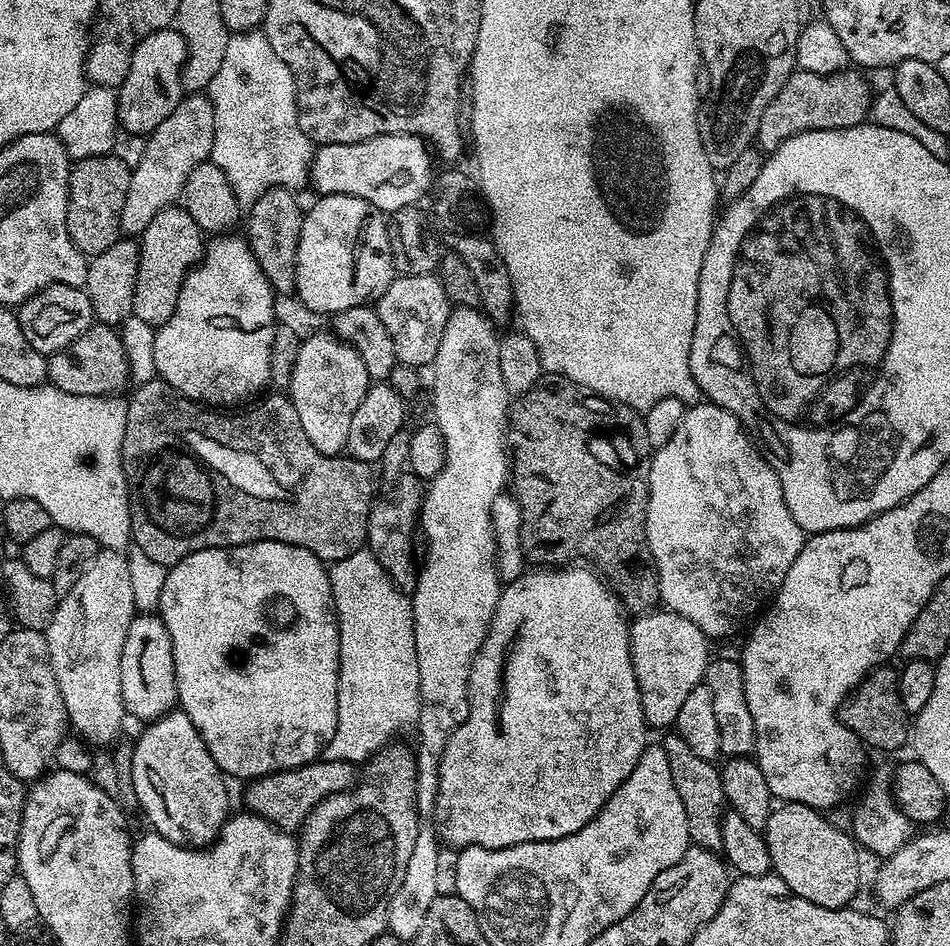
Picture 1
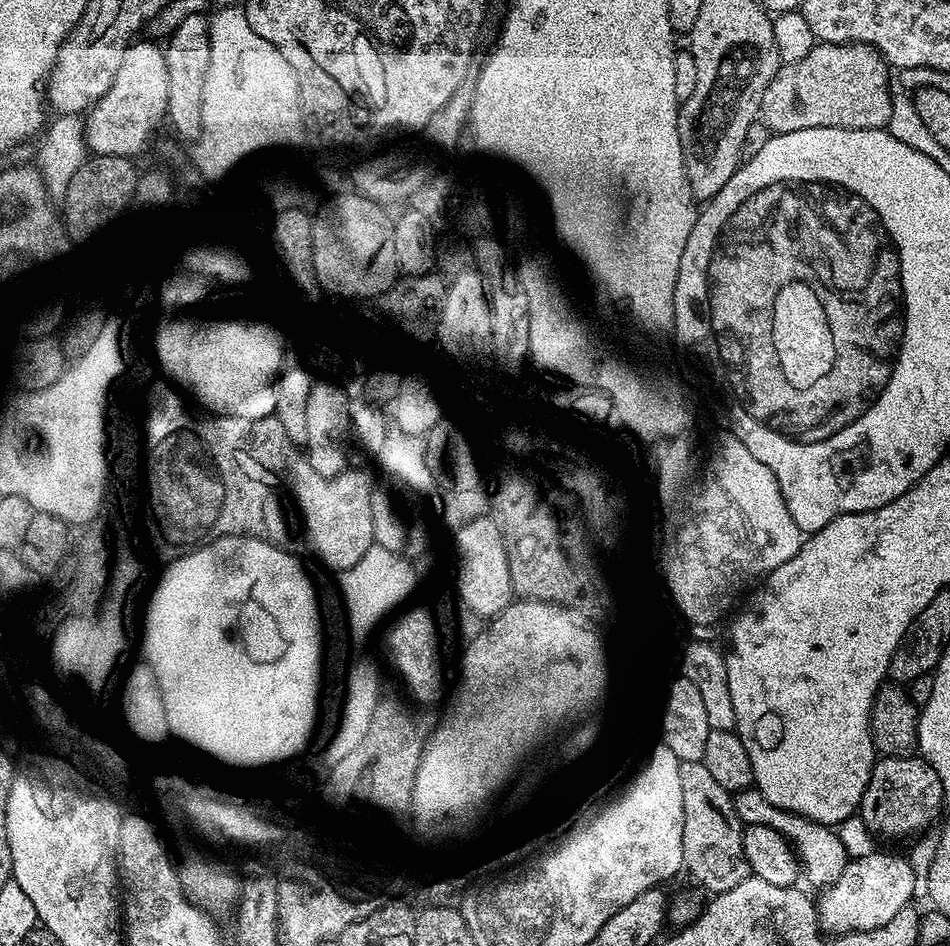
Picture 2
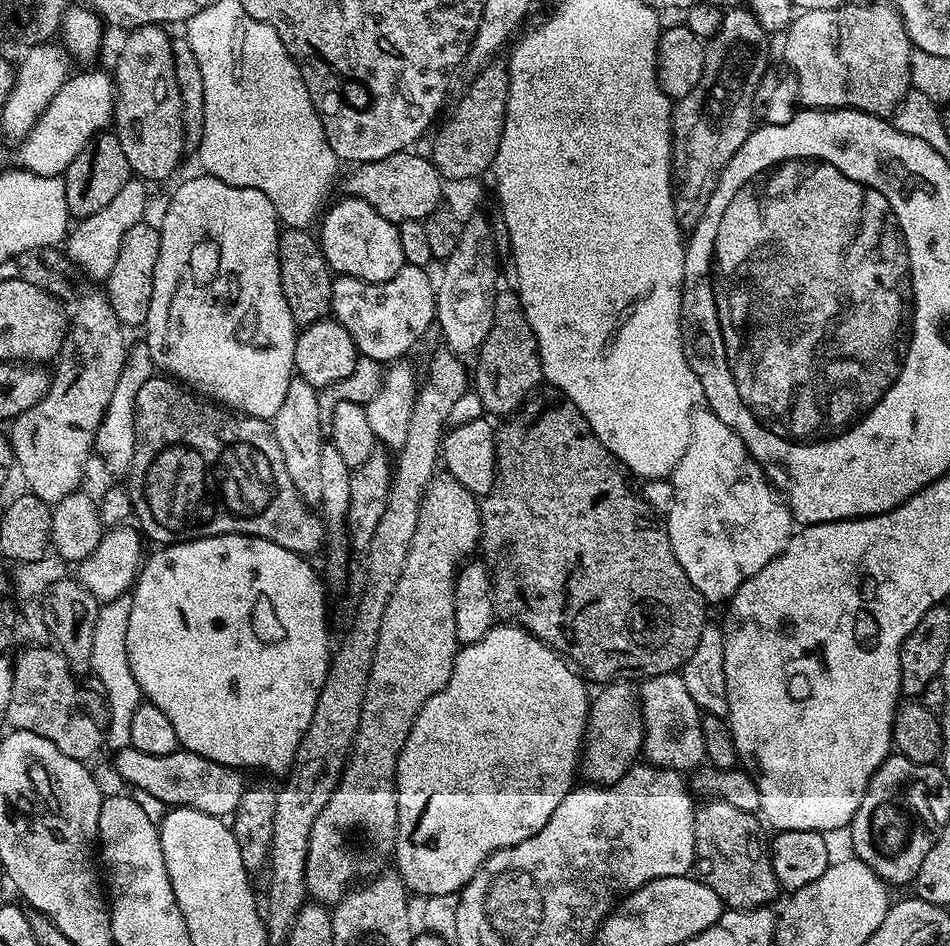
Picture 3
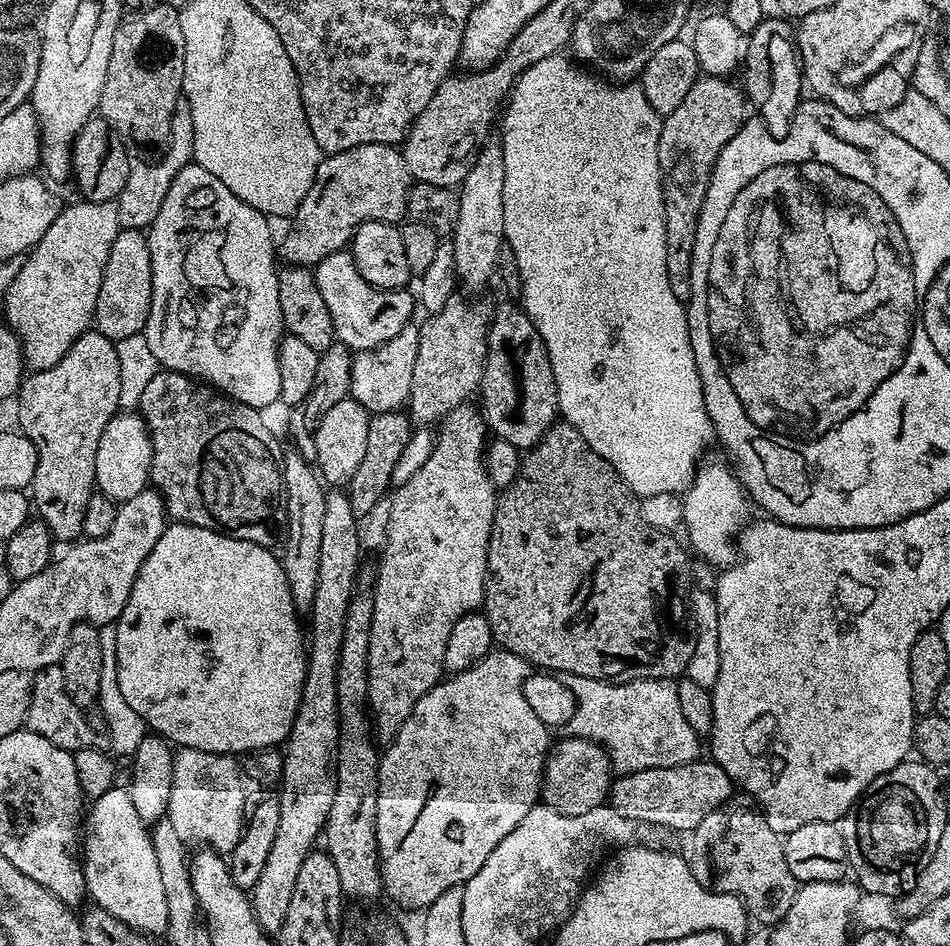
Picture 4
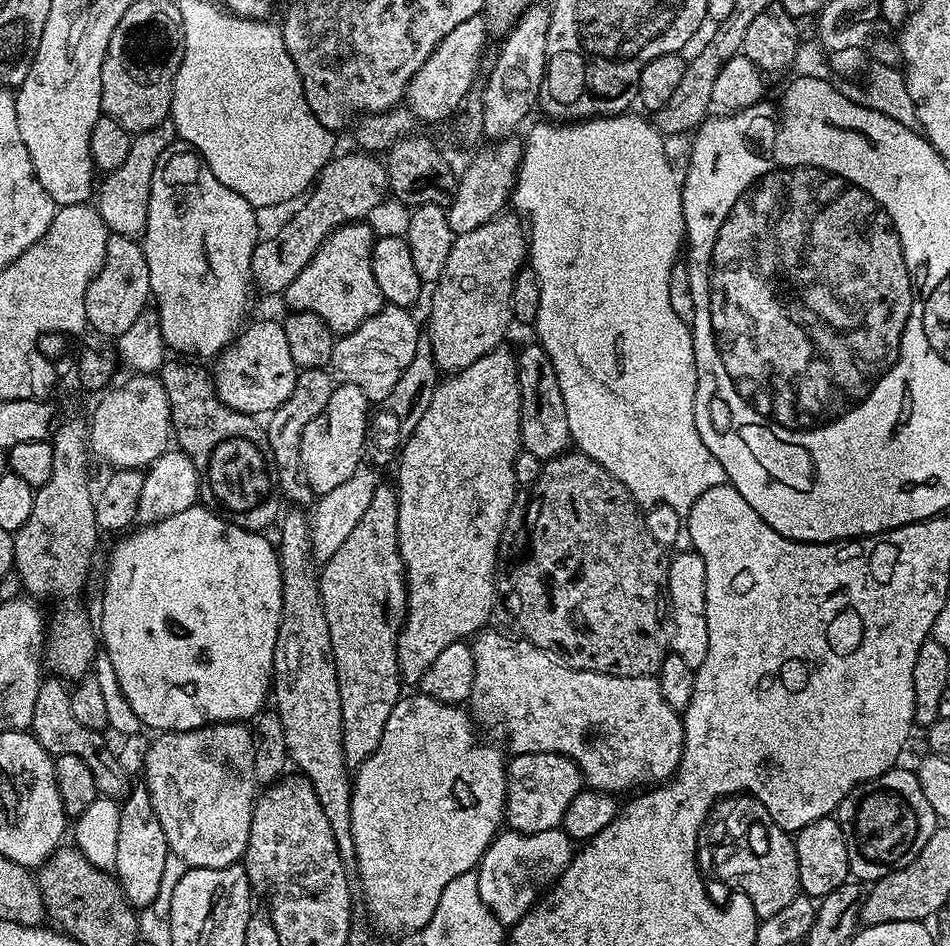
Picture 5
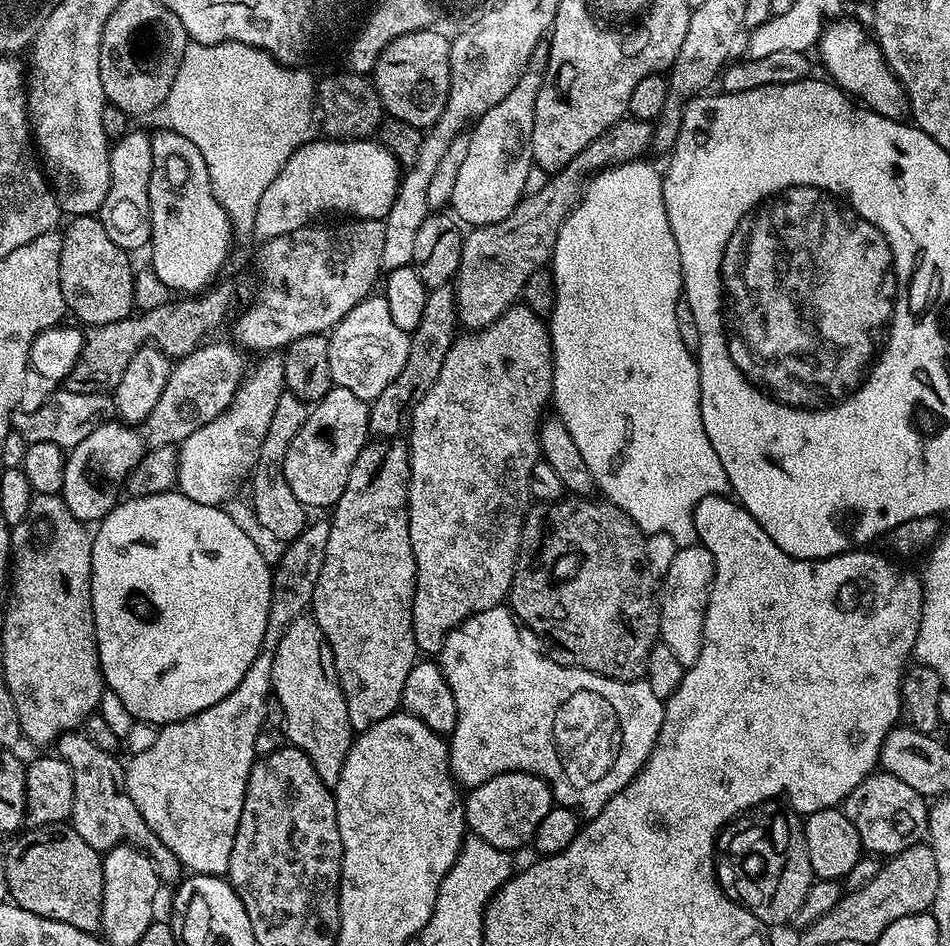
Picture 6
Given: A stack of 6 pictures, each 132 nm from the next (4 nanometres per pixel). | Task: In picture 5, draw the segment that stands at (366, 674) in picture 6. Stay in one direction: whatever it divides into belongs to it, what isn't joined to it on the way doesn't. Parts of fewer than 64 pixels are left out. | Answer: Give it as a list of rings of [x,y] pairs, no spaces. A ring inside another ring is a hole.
[[[381,486],[374,490],[366,514],[358,518],[350,538],[338,546],[338,554],[323,561],[318,572],[322,610],[326,610],[326,626],[330,626],[330,642],[334,654],[334,666],[338,678],[338,698],[342,698],[342,746],[349,766],[366,762],[378,742],[382,742],[382,730],[386,730],[386,718],[402,695],[400,667],[396,657],[396,639],[404,627],[404,616],[408,612],[408,581],[404,564],[398,550],[398,502],[392,486]]]

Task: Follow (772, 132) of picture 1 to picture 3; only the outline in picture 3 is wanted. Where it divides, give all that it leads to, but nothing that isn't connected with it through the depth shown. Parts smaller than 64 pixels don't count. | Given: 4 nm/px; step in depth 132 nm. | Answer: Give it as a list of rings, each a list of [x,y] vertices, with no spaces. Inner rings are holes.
[[[846,2],[834,10],[800,12],[786,29],[784,60],[792,67],[798,100],[808,110],[853,108],[871,116],[888,118],[905,100],[912,88],[914,49],[908,41],[904,20],[887,3],[852,4]]]

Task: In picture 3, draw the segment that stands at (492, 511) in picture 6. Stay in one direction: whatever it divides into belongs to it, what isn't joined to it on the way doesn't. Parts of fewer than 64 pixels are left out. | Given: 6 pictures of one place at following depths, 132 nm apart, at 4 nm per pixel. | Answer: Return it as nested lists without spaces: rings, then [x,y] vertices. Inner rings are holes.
[[[437,475],[424,491],[418,530],[404,572],[394,594],[390,594],[390,602],[386,602],[386,614],[382,614],[378,646],[348,761],[330,802],[326,802],[314,830],[310,830],[304,886],[313,901],[325,906],[339,904],[353,885],[379,876],[393,859],[398,834],[398,758],[421,706],[452,677],[458,651],[454,630],[456,574],[469,559],[468,552],[477,551],[479,542],[477,497],[453,476]]]

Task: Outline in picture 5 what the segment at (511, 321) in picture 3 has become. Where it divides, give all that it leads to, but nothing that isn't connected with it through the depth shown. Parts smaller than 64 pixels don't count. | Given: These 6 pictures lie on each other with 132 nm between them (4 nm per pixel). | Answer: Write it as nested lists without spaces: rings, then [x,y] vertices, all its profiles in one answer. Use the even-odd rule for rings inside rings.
[[[531,342],[524,349],[519,349],[516,357],[516,373],[520,387],[520,442],[523,451],[534,454],[538,459],[553,460],[569,451],[572,444],[570,422],[566,422],[566,402],[562,402],[562,386],[558,386],[558,374],[554,370],[554,362],[546,354],[546,350],[539,342]]]

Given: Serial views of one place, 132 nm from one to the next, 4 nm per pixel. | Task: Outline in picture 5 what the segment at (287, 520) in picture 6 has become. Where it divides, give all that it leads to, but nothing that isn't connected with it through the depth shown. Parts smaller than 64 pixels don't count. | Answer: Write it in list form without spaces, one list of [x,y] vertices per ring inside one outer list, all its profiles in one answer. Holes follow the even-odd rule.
[[[302,368],[297,371],[294,382],[294,392],[282,406],[278,406],[266,420],[266,435],[270,454],[274,454],[274,466],[276,467],[276,483],[283,495],[292,499],[296,506],[304,506],[308,499],[313,499],[314,493],[308,487],[304,471],[302,470],[302,430],[326,410],[326,402],[330,402],[330,394],[334,387],[334,376],[331,371],[322,368]]]

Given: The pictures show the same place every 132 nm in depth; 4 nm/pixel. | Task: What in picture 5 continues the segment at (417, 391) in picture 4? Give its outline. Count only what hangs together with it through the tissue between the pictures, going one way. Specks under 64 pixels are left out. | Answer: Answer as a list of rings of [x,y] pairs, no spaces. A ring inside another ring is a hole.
[[[500,214],[470,233],[457,235],[450,246],[450,258],[446,258],[446,266],[431,289],[432,309],[428,312],[426,338],[432,344],[432,357],[441,373],[460,372],[470,362],[478,362],[487,352],[501,347],[500,339],[507,334],[508,324],[513,323],[510,294],[514,294],[516,276],[528,260],[528,234],[515,215],[506,215]]]

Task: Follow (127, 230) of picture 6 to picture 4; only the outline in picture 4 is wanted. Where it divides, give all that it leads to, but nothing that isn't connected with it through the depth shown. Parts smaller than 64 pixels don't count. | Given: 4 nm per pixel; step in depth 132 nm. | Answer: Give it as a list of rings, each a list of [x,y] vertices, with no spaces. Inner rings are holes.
[[[181,98],[176,103],[176,109],[173,112],[173,121],[170,122],[166,147],[160,153],[165,152],[157,160],[150,161],[149,164],[133,163],[130,178],[126,178],[126,186],[122,186],[116,200],[121,229],[139,228],[147,230],[151,228],[154,218],[158,218],[158,210],[162,210],[162,201],[166,199],[166,190],[170,190],[170,182],[174,182],[178,170],[182,170],[187,164],[193,163],[193,150],[194,118],[190,118],[188,101]]]

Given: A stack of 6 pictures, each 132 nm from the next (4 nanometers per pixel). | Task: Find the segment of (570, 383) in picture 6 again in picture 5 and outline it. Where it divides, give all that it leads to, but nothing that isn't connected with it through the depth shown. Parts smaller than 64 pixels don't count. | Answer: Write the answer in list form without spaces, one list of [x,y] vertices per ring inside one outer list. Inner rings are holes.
[[[621,114],[621,115],[618,115],[618,116],[593,116],[593,117],[592,117],[592,119],[591,119],[591,120],[577,120],[577,121],[575,121],[575,122],[544,122],[544,123],[548,123],[548,124],[536,124],[536,125],[534,125],[534,126],[533,126],[533,128],[532,128],[532,129],[530,129],[530,130],[529,130],[529,132],[528,132],[528,137],[526,137],[526,138],[525,138],[525,139],[524,139],[524,138],[523,138],[523,140],[522,140],[522,147],[523,147],[523,156],[522,156],[522,158],[521,158],[521,160],[520,160],[520,166],[519,166],[519,171],[518,171],[518,172],[517,172],[517,173],[516,173],[516,184],[515,184],[515,188],[514,188],[514,189],[513,189],[513,190],[512,190],[512,195],[511,195],[511,199],[510,199],[510,204],[511,204],[511,207],[512,207],[512,208],[513,208],[513,206],[514,206],[514,207],[516,207],[516,208],[517,208],[517,210],[516,210],[516,209],[515,209],[515,211],[516,211],[516,212],[517,212],[517,213],[519,213],[519,215],[520,215],[520,216],[521,216],[521,217],[524,217],[524,216],[528,216],[528,220],[527,220],[527,219],[526,219],[526,231],[527,231],[527,234],[528,234],[528,260],[529,260],[529,261],[531,261],[531,263],[532,263],[532,265],[531,265],[531,269],[532,269],[532,273],[533,273],[533,274],[535,274],[535,275],[536,275],[536,277],[537,277],[537,278],[538,278],[538,290],[539,290],[539,291],[540,291],[540,297],[539,297],[539,298],[538,298],[538,318],[537,318],[537,319],[536,319],[536,323],[535,323],[535,325],[534,325],[534,331],[536,331],[536,336],[535,336],[535,339],[536,339],[536,340],[537,340],[537,341],[538,341],[538,342],[539,342],[539,343],[540,343],[540,344],[541,344],[541,346],[542,346],[542,347],[544,347],[544,349],[545,349],[545,350],[546,350],[546,354],[547,354],[547,355],[548,355],[548,357],[549,357],[549,358],[550,358],[550,362],[554,362],[554,370],[555,370],[555,371],[556,371],[556,373],[557,373],[557,374],[558,374],[558,386],[562,386],[562,402],[566,402],[566,422],[570,422],[570,434],[571,434],[571,435],[572,435],[572,444],[573,444],[573,445],[575,445],[575,447],[576,447],[576,448],[577,448],[577,449],[579,449],[579,451],[581,451],[581,452],[585,452],[585,454],[587,454],[587,456],[589,456],[589,457],[590,457],[590,458],[594,458],[594,462],[598,462],[598,466],[602,466],[602,467],[603,467],[603,468],[604,468],[604,469],[606,469],[606,470],[607,470],[607,472],[609,472],[609,473],[610,473],[610,474],[614,474],[614,478],[618,478],[618,482],[622,482],[622,486],[626,486],[626,490],[627,490],[627,491],[628,491],[628,493],[629,493],[629,494],[630,494],[630,495],[632,495],[632,499],[633,499],[633,500],[635,500],[635,501],[636,501],[636,503],[637,503],[637,505],[640,505],[640,506],[651,506],[651,505],[654,505],[654,504],[665,504],[665,505],[666,505],[666,506],[674,506],[674,510],[678,510],[678,511],[679,511],[679,512],[681,512],[681,514],[686,514],[686,513],[688,513],[688,511],[689,511],[689,510],[690,510],[690,506],[694,506],[694,502],[695,502],[695,501],[696,501],[696,500],[697,500],[697,498],[698,498],[698,497],[700,497],[700,495],[702,495],[702,494],[703,494],[703,492],[705,492],[705,491],[706,491],[706,490],[710,490],[710,489],[711,489],[711,488],[714,488],[714,487],[716,487],[716,486],[722,486],[722,485],[723,485],[723,484],[724,484],[724,483],[726,483],[726,470],[722,470],[722,462],[718,462],[718,458],[714,458],[714,454],[710,454],[710,450],[706,450],[706,442],[702,442],[702,438],[701,438],[701,437],[700,437],[700,435],[699,435],[699,434],[698,434],[698,426],[697,426],[697,425],[696,425],[696,423],[695,423],[695,422],[694,422],[694,394],[695,394],[695,393],[696,393],[696,363],[695,363],[695,362],[694,362],[694,342],[693,342],[693,341],[692,341],[692,330],[691,330],[691,327],[690,327],[690,324],[689,324],[689,321],[687,321],[687,320],[683,320],[683,319],[682,319],[682,318],[678,318],[678,314],[674,314],[674,306],[670,306],[670,270],[671,270],[671,269],[672,269],[672,267],[673,267],[673,266],[674,266],[674,265],[675,265],[675,264],[677,264],[677,262],[678,262],[678,257],[679,257],[679,256],[676,256],[676,255],[678,255],[678,254],[679,254],[679,252],[680,252],[680,255],[681,255],[681,252],[682,252],[682,245],[683,245],[683,244],[684,244],[684,243],[685,243],[685,240],[686,240],[686,233],[685,233],[685,231],[684,231],[684,207],[683,207],[683,206],[682,206],[682,194],[681,194],[681,193],[680,193],[680,189],[681,189],[681,187],[682,187],[682,186],[681,186],[681,183],[680,183],[680,182],[679,182],[679,181],[678,181],[678,172],[677,172],[677,176],[676,176],[676,172],[675,172],[675,170],[674,170],[674,169],[672,169],[672,164],[671,164],[671,162],[670,162],[670,161],[668,161],[668,156],[667,156],[667,154],[666,154],[666,153],[664,153],[664,144],[666,144],[666,140],[665,140],[665,137],[663,137],[663,136],[661,136],[661,135],[660,135],[660,132],[659,132],[659,131],[658,131],[658,130],[657,130],[657,129],[656,129],[656,126],[655,126],[655,124],[653,124],[653,123],[652,123],[652,121],[651,121],[651,119],[648,119],[648,118],[645,118],[645,117],[644,117],[644,120],[643,120],[643,118],[642,118],[642,117],[640,117],[640,116],[632,116],[632,115],[633,115],[633,114]],[[576,247],[580,247],[580,248],[584,248],[584,249],[582,249],[582,250],[581,250],[581,252],[580,252],[580,260],[556,260],[556,259],[558,259],[558,258],[559,258],[559,256],[560,256],[560,252],[559,252],[559,250],[558,250],[558,249],[556,249],[556,248],[576,248]]]

